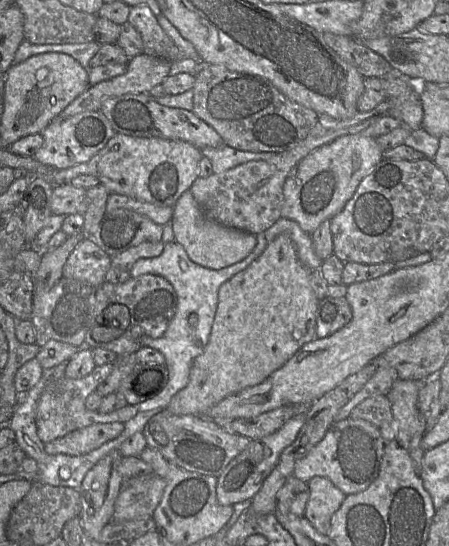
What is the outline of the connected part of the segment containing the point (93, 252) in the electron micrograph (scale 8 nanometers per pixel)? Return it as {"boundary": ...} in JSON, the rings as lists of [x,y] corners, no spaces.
{"boundary":[[[85,237],[69,255],[63,277],[97,288],[106,281],[106,273],[111,265],[111,257],[91,238]]]}

